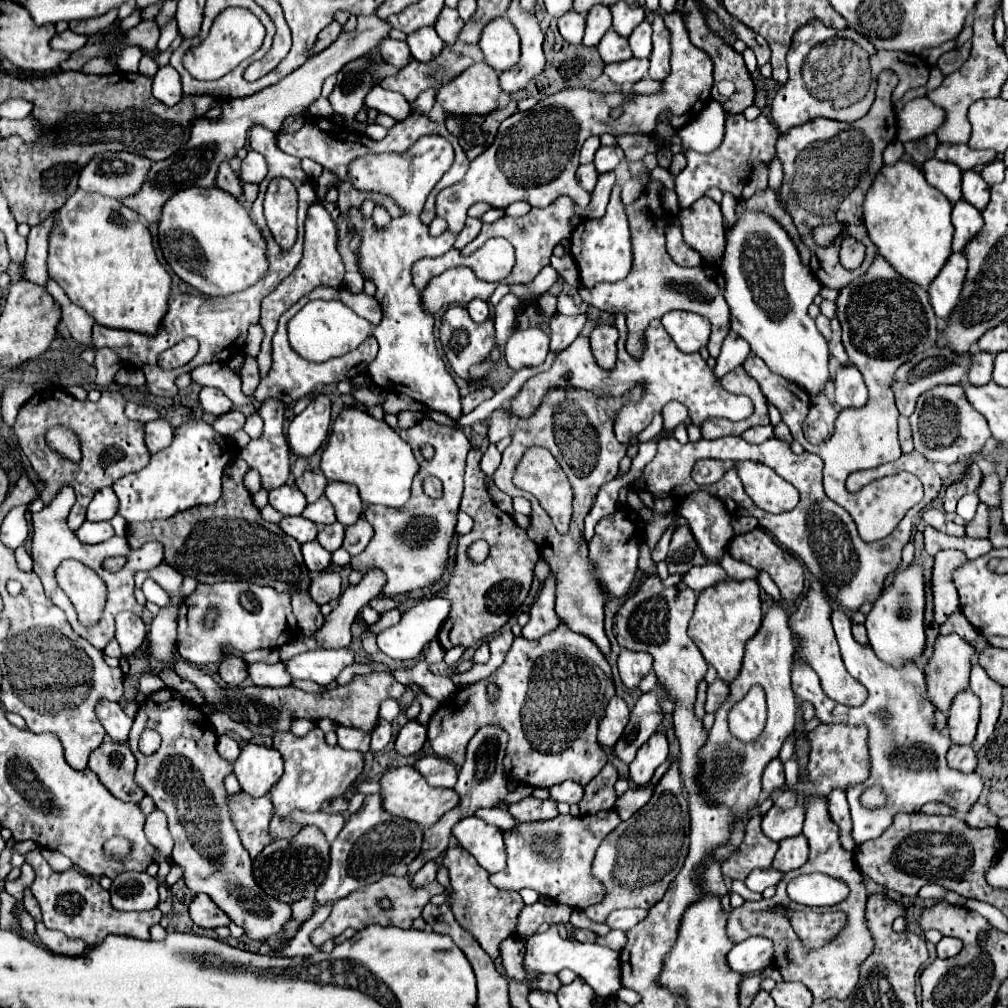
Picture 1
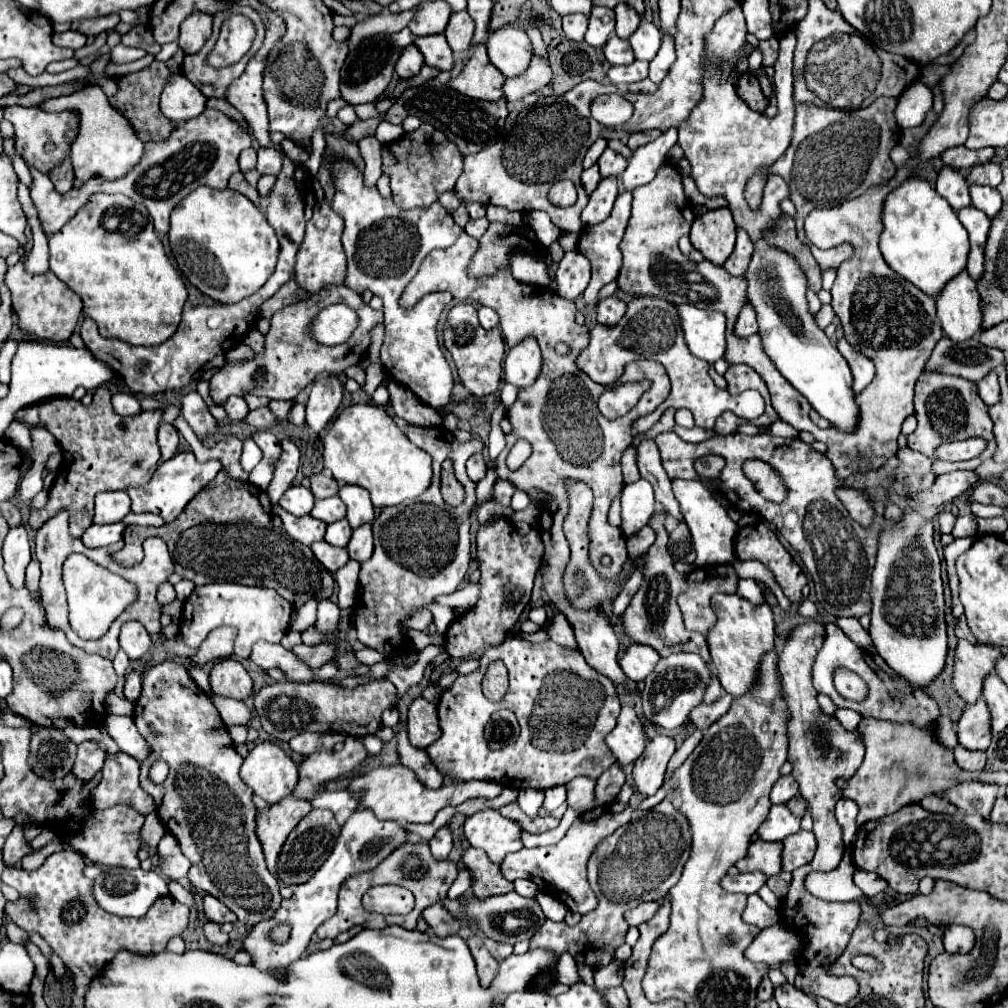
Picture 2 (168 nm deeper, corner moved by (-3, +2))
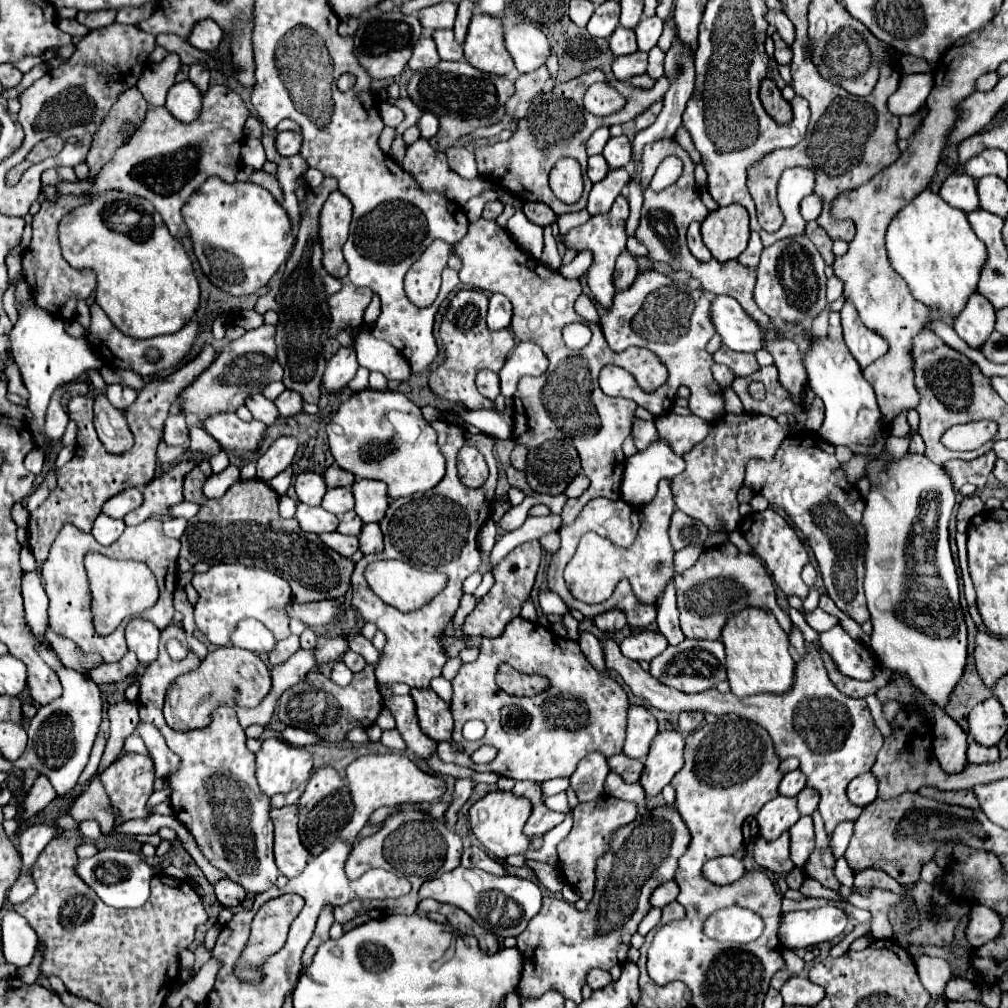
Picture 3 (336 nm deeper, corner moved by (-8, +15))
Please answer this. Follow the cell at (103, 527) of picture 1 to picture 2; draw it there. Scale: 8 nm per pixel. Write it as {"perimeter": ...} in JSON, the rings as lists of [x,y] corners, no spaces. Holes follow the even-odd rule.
{"perimeter":[[[116,522],[116,524],[108,524],[108,526],[98,526],[92,524],[84,534],[82,534],[82,542],[88,548],[102,548],[102,546],[110,546],[114,542],[118,542],[122,538],[126,524]]]}

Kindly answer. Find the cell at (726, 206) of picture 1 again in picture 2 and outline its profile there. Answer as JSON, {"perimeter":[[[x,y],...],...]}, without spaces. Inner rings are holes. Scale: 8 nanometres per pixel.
{"perimeter":[[[738,228],[738,240],[736,240],[736,248],[732,252],[732,256],[726,260],[724,268],[732,274],[732,276],[742,276],[750,264],[750,258],[752,258],[752,252],[754,252],[754,244],[750,242],[748,234]]]}

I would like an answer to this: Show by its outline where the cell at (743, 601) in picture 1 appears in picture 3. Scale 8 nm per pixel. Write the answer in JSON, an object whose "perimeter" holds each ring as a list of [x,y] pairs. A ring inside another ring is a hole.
{"perimeter":[[[745,605],[741,611],[731,613],[721,641],[727,651],[727,681],[737,697],[755,693],[785,693],[793,685],[795,661],[789,655],[789,635],[781,629],[769,609]]]}

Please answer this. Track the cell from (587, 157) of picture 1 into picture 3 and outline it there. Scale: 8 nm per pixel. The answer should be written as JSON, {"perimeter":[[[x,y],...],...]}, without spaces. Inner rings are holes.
{"perimeter":[[[607,127],[597,129],[597,131],[589,137],[589,141],[587,141],[587,155],[597,155],[597,153],[601,153],[607,141],[609,141],[609,129],[607,129]]]}

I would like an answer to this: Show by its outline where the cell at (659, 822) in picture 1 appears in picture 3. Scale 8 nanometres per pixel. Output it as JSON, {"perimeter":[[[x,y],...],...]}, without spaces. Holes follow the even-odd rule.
{"perimeter":[[[661,805],[649,811],[637,827],[623,825],[617,829],[605,855],[597,859],[595,897],[585,911],[573,911],[573,905],[565,899],[543,899],[541,911],[517,937],[517,947],[525,957],[517,987],[521,995],[539,997],[549,989],[557,989],[565,999],[579,1003],[589,969],[599,967],[607,971],[627,961],[629,939],[651,909],[649,897],[653,889],[675,877],[679,857],[689,847],[689,829],[683,823],[675,805]]]}

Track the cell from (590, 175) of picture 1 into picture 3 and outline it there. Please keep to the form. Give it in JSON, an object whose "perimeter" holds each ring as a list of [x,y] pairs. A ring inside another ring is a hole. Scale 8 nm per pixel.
{"perimeter":[[[593,155],[593,157],[589,157],[587,175],[589,175],[589,179],[591,179],[593,183],[605,179],[607,171],[609,171],[609,165],[605,163],[605,157],[603,157],[603,155]]]}

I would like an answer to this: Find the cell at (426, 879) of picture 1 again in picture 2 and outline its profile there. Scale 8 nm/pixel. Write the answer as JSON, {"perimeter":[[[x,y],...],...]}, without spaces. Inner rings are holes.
{"perimeter":[[[442,826],[434,834],[434,838],[430,840],[430,850],[432,854],[436,854],[436,858],[448,858],[452,850],[452,830],[448,826]]]}

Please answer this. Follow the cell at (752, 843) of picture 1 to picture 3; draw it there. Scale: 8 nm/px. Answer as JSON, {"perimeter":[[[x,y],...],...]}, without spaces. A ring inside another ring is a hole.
{"perimeter":[[[781,833],[781,837],[769,841],[769,839],[755,839],[753,843],[753,859],[767,871],[785,875],[795,865],[789,859],[789,833]]]}

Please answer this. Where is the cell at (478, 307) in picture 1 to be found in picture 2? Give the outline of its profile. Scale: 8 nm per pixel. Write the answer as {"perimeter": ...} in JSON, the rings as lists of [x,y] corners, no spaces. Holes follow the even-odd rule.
{"perimeter":[[[480,308],[478,310],[478,316],[480,316],[480,324],[484,330],[490,330],[490,328],[496,328],[498,326],[498,314],[492,310],[492,308]]]}

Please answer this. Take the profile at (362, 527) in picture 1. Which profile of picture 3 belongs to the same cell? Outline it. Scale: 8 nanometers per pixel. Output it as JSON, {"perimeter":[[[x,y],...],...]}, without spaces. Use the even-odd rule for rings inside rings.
{"perimeter":[[[367,523],[363,525],[359,533],[359,549],[363,553],[379,553],[383,551],[383,535],[377,523]]]}

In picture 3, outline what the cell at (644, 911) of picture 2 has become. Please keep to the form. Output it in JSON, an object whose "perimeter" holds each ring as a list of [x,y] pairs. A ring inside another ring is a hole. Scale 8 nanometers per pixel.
{"perimeter":[[[669,881],[665,885],[659,885],[655,891],[653,891],[653,897],[651,897],[651,907],[663,907],[671,901],[675,901],[675,897],[679,895],[679,887],[675,881]]]}

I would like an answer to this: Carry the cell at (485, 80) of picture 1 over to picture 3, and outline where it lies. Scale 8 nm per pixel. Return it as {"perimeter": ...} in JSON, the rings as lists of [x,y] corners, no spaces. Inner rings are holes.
{"perimeter":[[[475,15],[463,43],[465,59],[483,73],[509,75],[515,71],[513,59],[503,45],[503,29],[499,17]]]}

